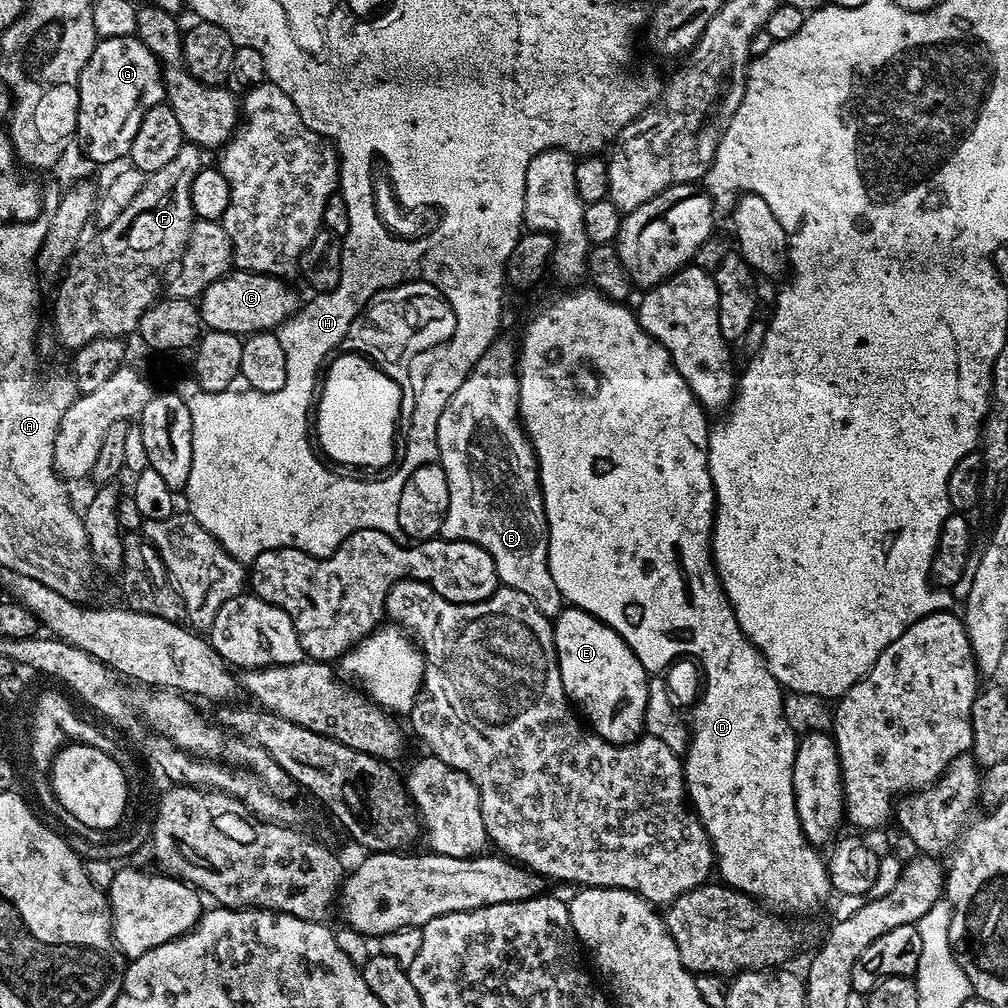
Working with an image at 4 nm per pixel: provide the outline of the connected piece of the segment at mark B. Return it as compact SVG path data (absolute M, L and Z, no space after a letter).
M498 338L486 350L486 354L482 354L482 358L478 358L478 362L474 366L474 370L466 378L466 382L462 382L462 386L458 386L458 390L454 390L454 398L450 398L450 402L446 402L446 410L442 410L442 418L438 418L436 454L438 463L445 470L446 482L449 483L449 508L445 512L439 535L445 540L465 540L466 542L474 542L478 546L482 546L482 550L486 550L486 554L490 554L490 558L494 558L494 566L498 570L498 578L503 587L513 588L522 594L526 594L526 598L530 598L530 602L534 602L534 606L538 606L541 614L549 618L555 618L566 607L566 601L564 595L558 590L558 586L554 583L554 578L550 578L548 523L546 522L546 510L544 509L544 499L540 489L540 471L536 469L536 452L532 449L532 442L528 439L528 434L525 432L523 424L520 423L518 348L513 341L511 344L510 341L504 340L504 338Z

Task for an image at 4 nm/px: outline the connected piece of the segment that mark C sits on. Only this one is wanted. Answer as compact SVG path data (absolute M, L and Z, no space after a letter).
M243 270L229 271L228 275L218 278L198 298L200 319L205 329L214 332L235 332L251 334L279 329L284 321L295 314L298 301L296 292L287 279L267 276L261 272Z

